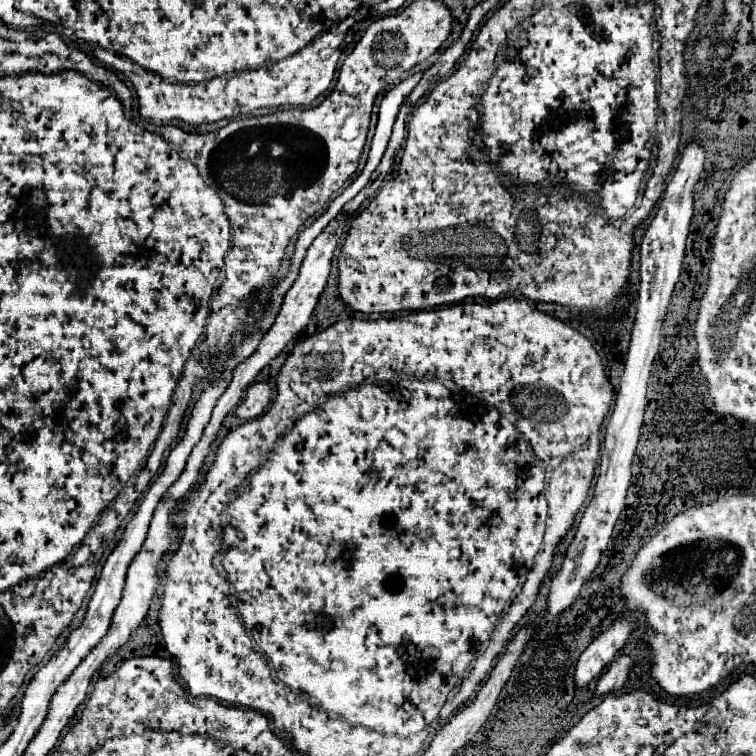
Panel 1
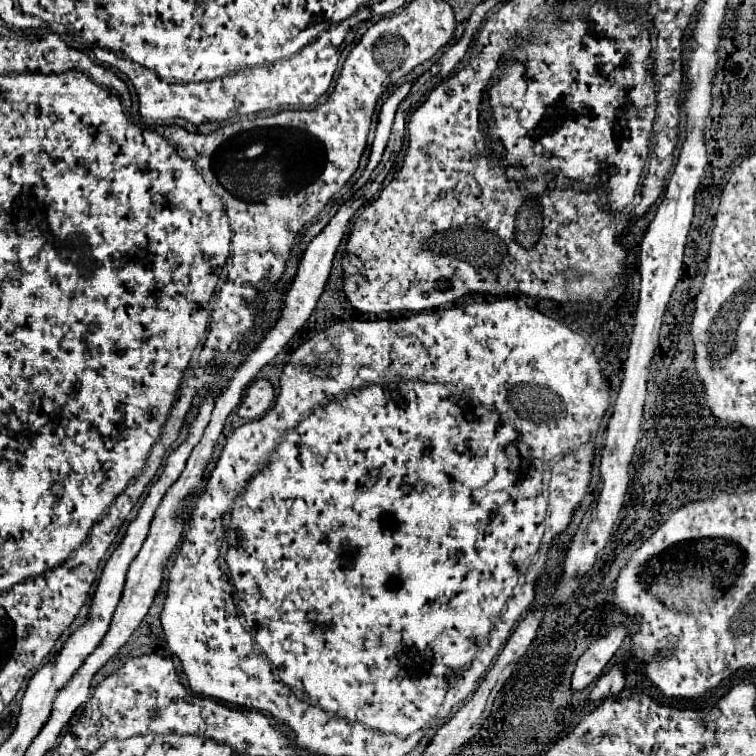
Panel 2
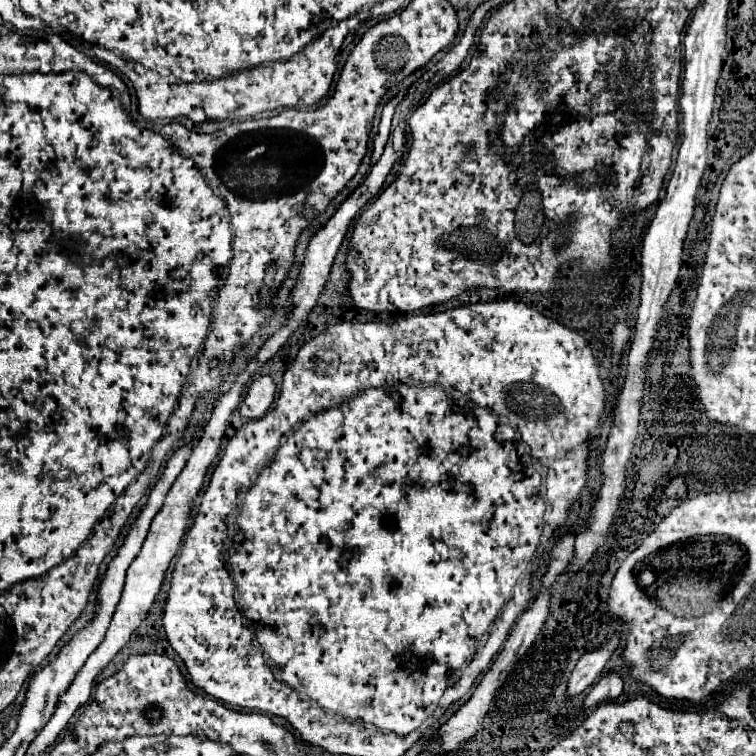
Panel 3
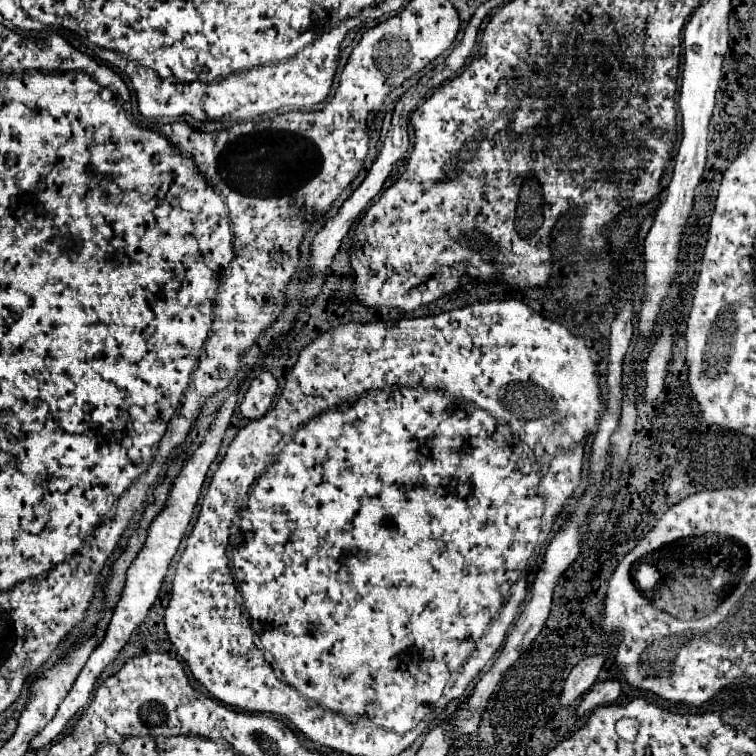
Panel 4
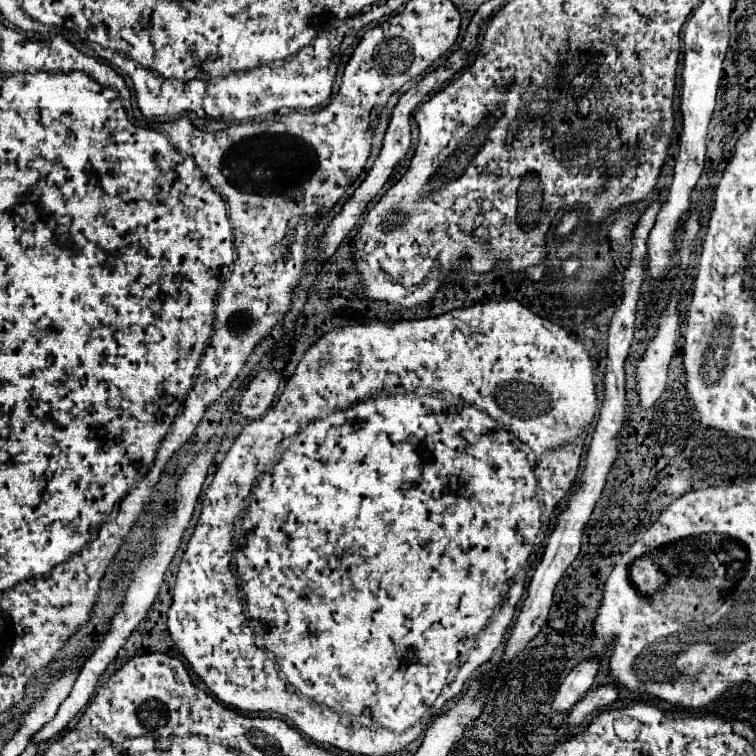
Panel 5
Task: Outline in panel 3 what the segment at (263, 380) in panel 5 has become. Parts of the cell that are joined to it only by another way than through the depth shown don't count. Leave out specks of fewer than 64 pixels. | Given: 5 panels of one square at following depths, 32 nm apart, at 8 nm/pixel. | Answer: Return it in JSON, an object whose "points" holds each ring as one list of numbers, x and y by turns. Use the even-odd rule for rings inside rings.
{"points":[[258,376,250,384,250,388,246,392,246,398,238,408,240,416,250,418,250,420,262,418,270,410,272,402,274,402,274,394,276,394,274,380,270,376]]}

